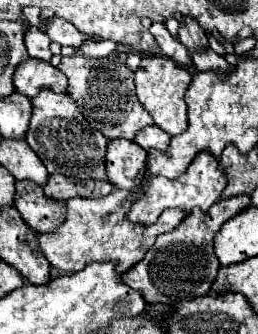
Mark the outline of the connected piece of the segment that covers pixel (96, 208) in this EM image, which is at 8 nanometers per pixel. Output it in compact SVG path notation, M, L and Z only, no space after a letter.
M113 189L103 199L69 199L65 223L51 233L39 235L39 247L43 255L49 257L49 263L61 273L77 273L93 261L117 261L117 271L125 273L145 257L159 235L173 231L187 215L181 213L181 209L165 209L153 225L143 227L131 225L127 211L129 201L125 201L123 189Z

